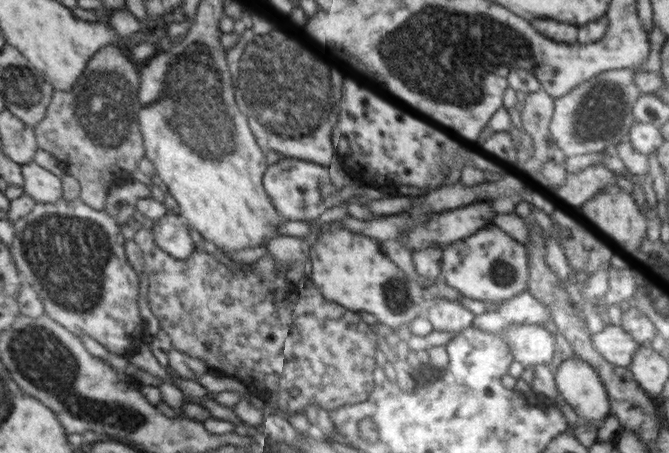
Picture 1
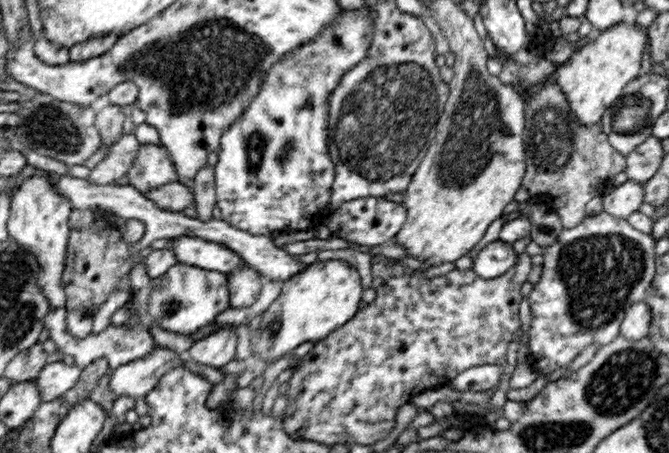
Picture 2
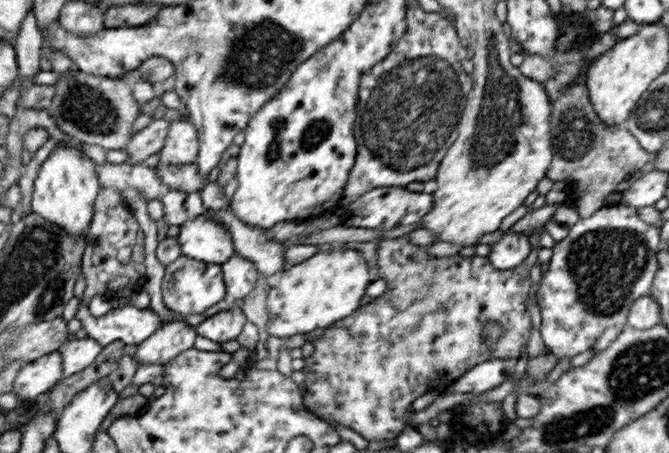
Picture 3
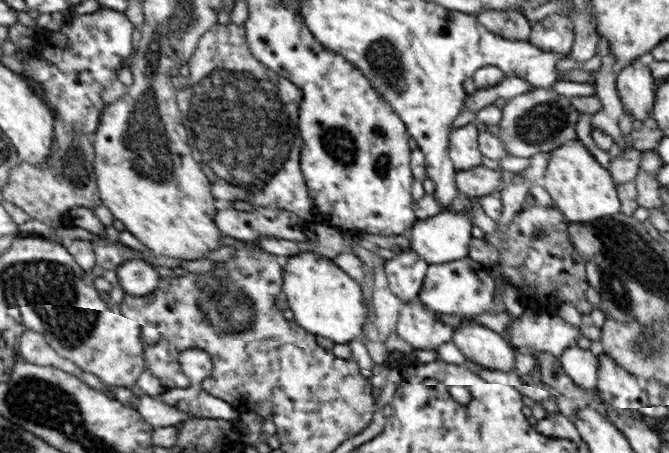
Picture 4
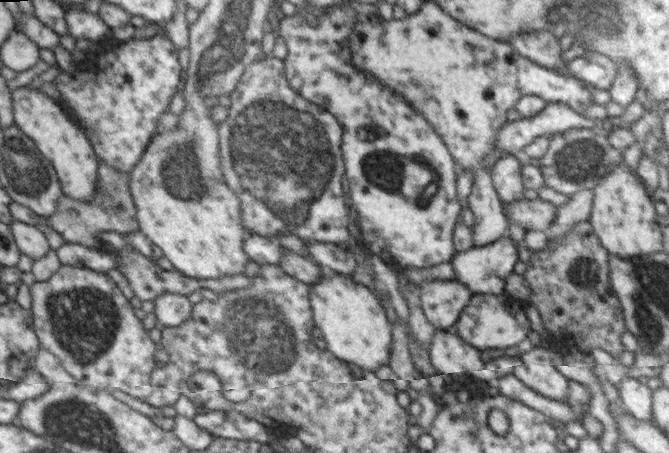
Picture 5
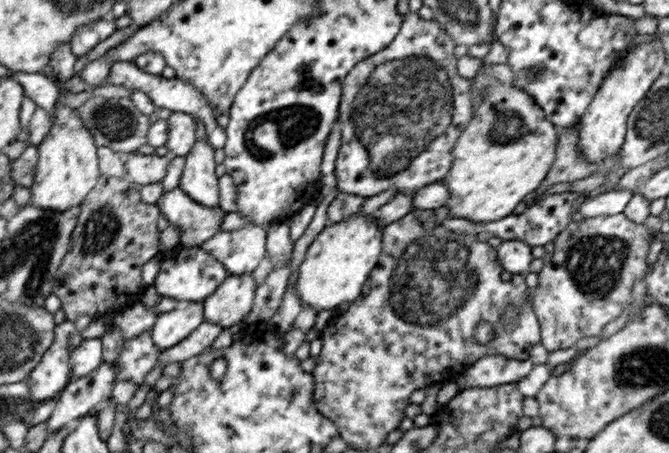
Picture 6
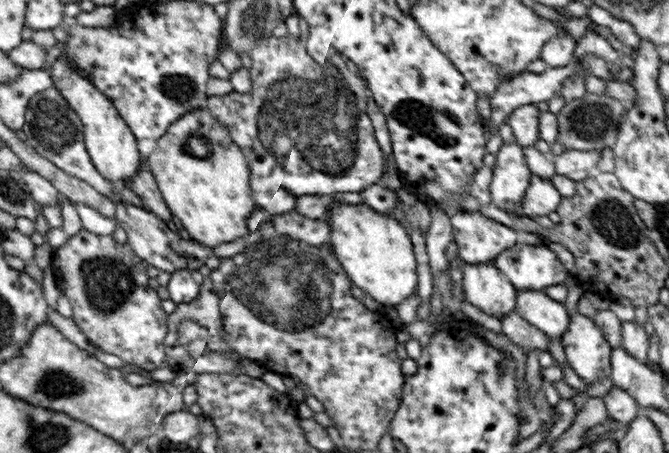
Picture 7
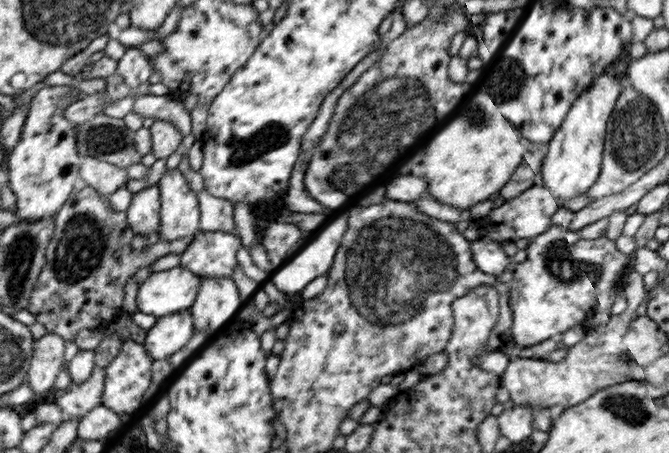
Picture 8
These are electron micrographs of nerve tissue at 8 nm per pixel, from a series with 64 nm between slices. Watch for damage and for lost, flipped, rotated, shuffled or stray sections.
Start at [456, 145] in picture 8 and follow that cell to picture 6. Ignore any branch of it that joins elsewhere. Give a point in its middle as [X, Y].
[504, 152]

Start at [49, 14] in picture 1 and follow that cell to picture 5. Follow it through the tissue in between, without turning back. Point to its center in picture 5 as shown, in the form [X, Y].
[65, 145]

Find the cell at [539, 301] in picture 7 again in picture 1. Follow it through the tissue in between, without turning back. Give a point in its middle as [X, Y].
[533, 346]

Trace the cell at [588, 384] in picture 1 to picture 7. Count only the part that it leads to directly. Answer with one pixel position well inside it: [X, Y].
[642, 450]

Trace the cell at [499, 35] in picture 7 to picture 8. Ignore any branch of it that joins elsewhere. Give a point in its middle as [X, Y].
[212, 41]

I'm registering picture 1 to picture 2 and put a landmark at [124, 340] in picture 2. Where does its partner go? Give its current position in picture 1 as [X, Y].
[545, 305]

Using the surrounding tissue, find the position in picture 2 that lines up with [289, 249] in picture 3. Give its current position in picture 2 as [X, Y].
[289, 256]

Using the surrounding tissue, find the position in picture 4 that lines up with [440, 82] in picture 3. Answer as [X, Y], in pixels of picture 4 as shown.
[211, 97]

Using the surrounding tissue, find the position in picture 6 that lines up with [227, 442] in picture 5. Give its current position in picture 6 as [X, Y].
[498, 390]

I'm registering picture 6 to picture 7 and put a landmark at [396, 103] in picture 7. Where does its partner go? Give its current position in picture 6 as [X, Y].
[312, 109]

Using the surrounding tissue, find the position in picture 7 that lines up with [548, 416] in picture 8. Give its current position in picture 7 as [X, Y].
[134, 442]

